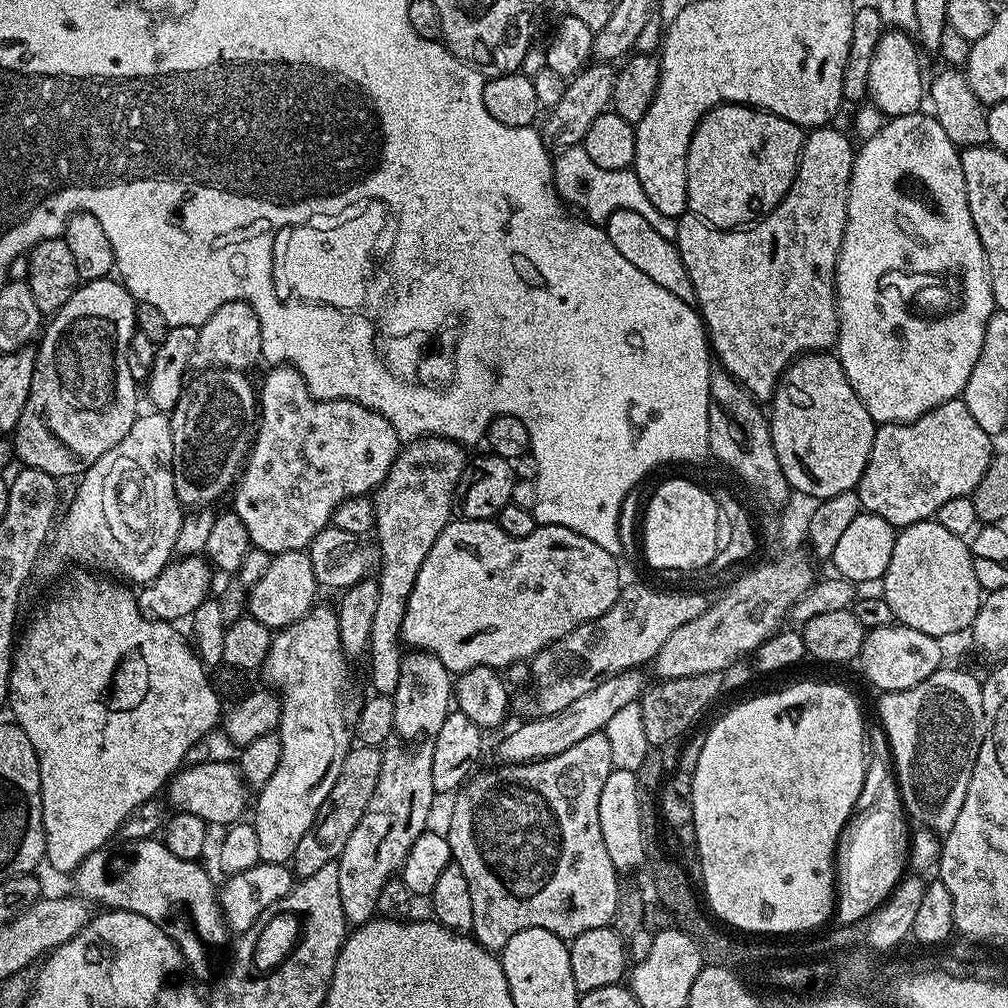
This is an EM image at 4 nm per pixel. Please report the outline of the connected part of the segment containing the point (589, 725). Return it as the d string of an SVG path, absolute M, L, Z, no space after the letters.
M629 670L619 672L606 678L590 694L582 694L578 702L570 702L566 710L555 716L537 715L536 720L528 720L520 724L496 748L497 761L500 764L527 764L529 760L545 760L554 754L562 754L562 750L570 750L570 746L582 742L582 738L590 738L590 734L607 729L610 718L622 710L622 706L630 706L639 701L645 691L643 671Z

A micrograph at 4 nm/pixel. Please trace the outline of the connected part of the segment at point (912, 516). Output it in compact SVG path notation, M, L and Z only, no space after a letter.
M960 398L942 402L937 408L931 408L908 424L879 425L874 434L866 470L854 489L860 499L860 507L878 518L886 518L886 522L890 522L897 530L908 528L914 522L931 520L939 507L952 498L972 496L992 461L992 444L993 437L988 436L986 430L974 422L973 415Z

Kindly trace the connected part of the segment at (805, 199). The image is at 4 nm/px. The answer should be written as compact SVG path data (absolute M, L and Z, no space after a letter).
M833 126L811 129L805 135L804 145L800 151L800 164L796 167L796 177L790 190L784 196L784 201L779 204L769 216L751 225L747 230L725 230L713 228L711 224L701 220L700 217L687 211L676 220L676 249L682 254L682 262L686 262L686 274L690 274L690 282L694 282L696 295L695 307L700 313L705 332L708 333L708 342L719 367L732 375L738 383L745 388L758 402L771 401L776 390L780 376L788 369L793 360L805 354L820 354L831 349L836 343L840 319L836 313L836 263L842 246L842 234L846 226L848 213L848 187L852 173L852 158L854 144L848 141L844 132L839 132Z

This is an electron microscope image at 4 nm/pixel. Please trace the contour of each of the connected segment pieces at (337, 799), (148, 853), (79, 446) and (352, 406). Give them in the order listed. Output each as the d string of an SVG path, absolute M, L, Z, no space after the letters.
M349 748L346 762L342 762L342 774L338 774L338 782L334 782L334 790L326 794L326 802L322 802L310 830L302 834L302 842L298 842L298 850L292 855L290 864L297 877L315 874L317 870L322 870L322 866L339 861L342 850L346 850L346 841L350 834L354 834L354 826L362 822L362 814L366 814L366 806L370 806L370 798L374 798L378 770L382 770L380 748Z
M153 837L138 839L134 842L121 846L122 848L116 851L113 855L110 850L111 847L108 846L99 848L98 850L94 850L94 854L90 854L85 860L81 862L80 865L78 865L74 873L74 879L76 879L77 888L75 888L75 891L79 893L79 895L83 897L83 899L89 902L95 902L95 900L97 900L98 903L104 904L100 906L103 906L105 909L108 910L141 914L142 917L150 918L151 921L159 924L167 921L179 908L184 907L185 911L188 911L188 913L191 914L196 926L197 934L206 945L213 948L213 946L218 946L225 942L227 936L230 936L230 929L224 920L224 913L220 911L220 901L216 885L214 886L211 876L201 867L202 864L199 861L175 857L175 855L170 852L169 848L165 846L165 844L163 844L163 841L161 839Z
M116 278L89 280L47 321L36 348L36 369L30 382L30 394L14 429L14 456L26 468L37 468L46 474L63 478L79 477L102 454L106 454L134 426L138 415L136 388L138 382L130 374L130 342L137 332L137 300Z
M272 366L267 369L268 377L264 380L264 385L258 388L258 427L254 433L252 446L248 454L248 459L242 469L242 475L235 485L236 504L234 510L238 518L242 518L242 526L246 526L246 534L250 534L252 539L252 548L275 554L277 552L298 552L307 549L312 543L312 539L318 535L324 528L332 523L334 510L343 500L349 500L352 496L368 496L375 493L376 489L386 478L390 466L396 461L396 455L400 453L402 447L402 438L394 430L394 426L385 416L378 414L372 408L362 406L353 400L316 400L310 394L302 374L298 374L296 368L287 366Z

